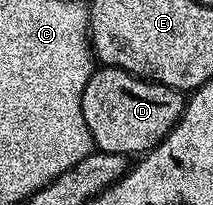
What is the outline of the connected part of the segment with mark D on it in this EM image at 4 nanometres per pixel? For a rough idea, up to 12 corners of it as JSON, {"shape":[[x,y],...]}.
{"shape":[[95,67],[82,95],[95,149],[155,148],[187,97]]}

